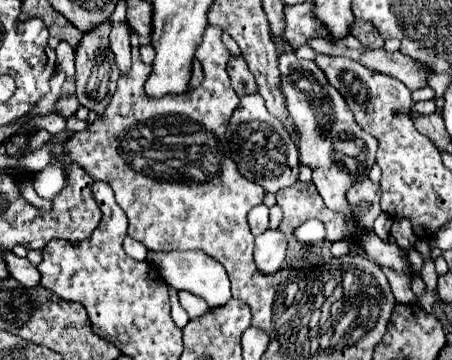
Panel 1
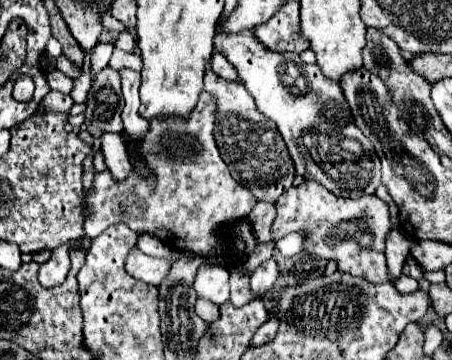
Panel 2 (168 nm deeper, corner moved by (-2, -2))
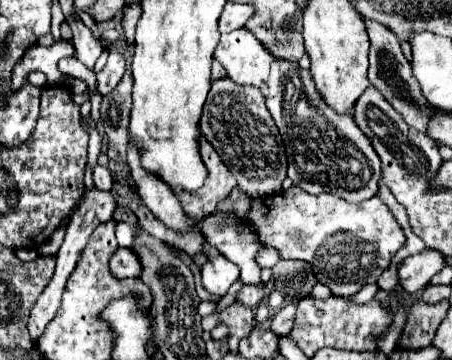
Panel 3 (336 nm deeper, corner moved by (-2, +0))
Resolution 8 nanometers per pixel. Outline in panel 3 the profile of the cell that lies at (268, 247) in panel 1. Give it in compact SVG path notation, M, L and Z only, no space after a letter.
M247 284L247 286L243 286L241 292L237 294L237 300L243 302L243 304L247 304L247 306L251 306L251 308L255 308L255 306L259 306L259 302L263 300L263 296L265 296L265 286L263 286L263 284L259 284L259 286Z

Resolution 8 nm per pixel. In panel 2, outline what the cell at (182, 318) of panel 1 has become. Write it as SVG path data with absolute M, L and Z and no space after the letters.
M133 248L127 256L125 270L127 270L127 274L131 274L137 280L157 286L167 276L167 272L175 260L179 260L179 254L175 254L175 258L151 258L151 256L143 254L139 248Z

